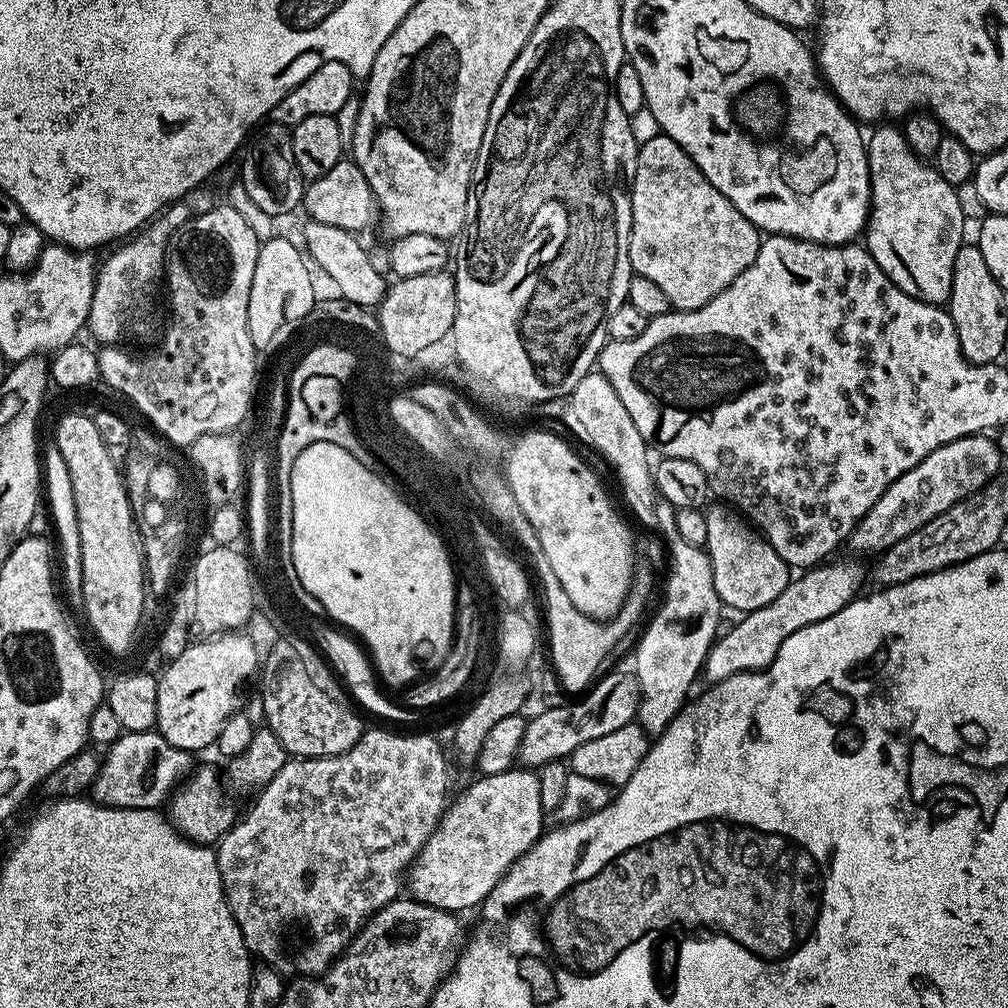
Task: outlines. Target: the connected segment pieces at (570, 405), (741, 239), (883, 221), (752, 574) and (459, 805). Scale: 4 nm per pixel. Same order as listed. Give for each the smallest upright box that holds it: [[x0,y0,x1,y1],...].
[[562,370,658,520],[628,134,762,312],[866,122,966,305],[704,503,790,614],[406,766,546,914]]

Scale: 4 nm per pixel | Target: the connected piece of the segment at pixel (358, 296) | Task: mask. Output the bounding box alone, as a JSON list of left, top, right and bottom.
[304,219,389,309]

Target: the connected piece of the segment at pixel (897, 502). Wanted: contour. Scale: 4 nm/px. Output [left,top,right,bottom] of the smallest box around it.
[847,434,1002,552]

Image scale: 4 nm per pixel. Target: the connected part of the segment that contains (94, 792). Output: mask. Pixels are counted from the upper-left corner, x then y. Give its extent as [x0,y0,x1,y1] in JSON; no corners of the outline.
[90,730,194,809]

